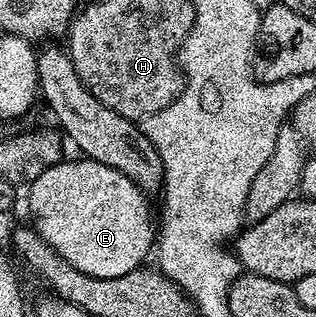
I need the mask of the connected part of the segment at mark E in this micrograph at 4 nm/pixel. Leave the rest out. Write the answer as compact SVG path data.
M63 159L58 165L47 167L47 171L43 171L43 175L39 175L39 179L30 181L27 186L29 192L29 213L33 216L31 221L32 228L44 239L51 248L58 253L63 259L67 259L67 263L71 263L71 267L75 267L79 271L83 271L83 275L95 275L99 279L119 279L119 275L127 275L131 271L142 268L146 264L145 256L152 254L155 249L155 213L149 210L150 198L143 190L131 179L127 179L127 175L123 175L119 171L115 171L115 167L107 167L98 161L88 159L76 159L77 161L69 161Z

